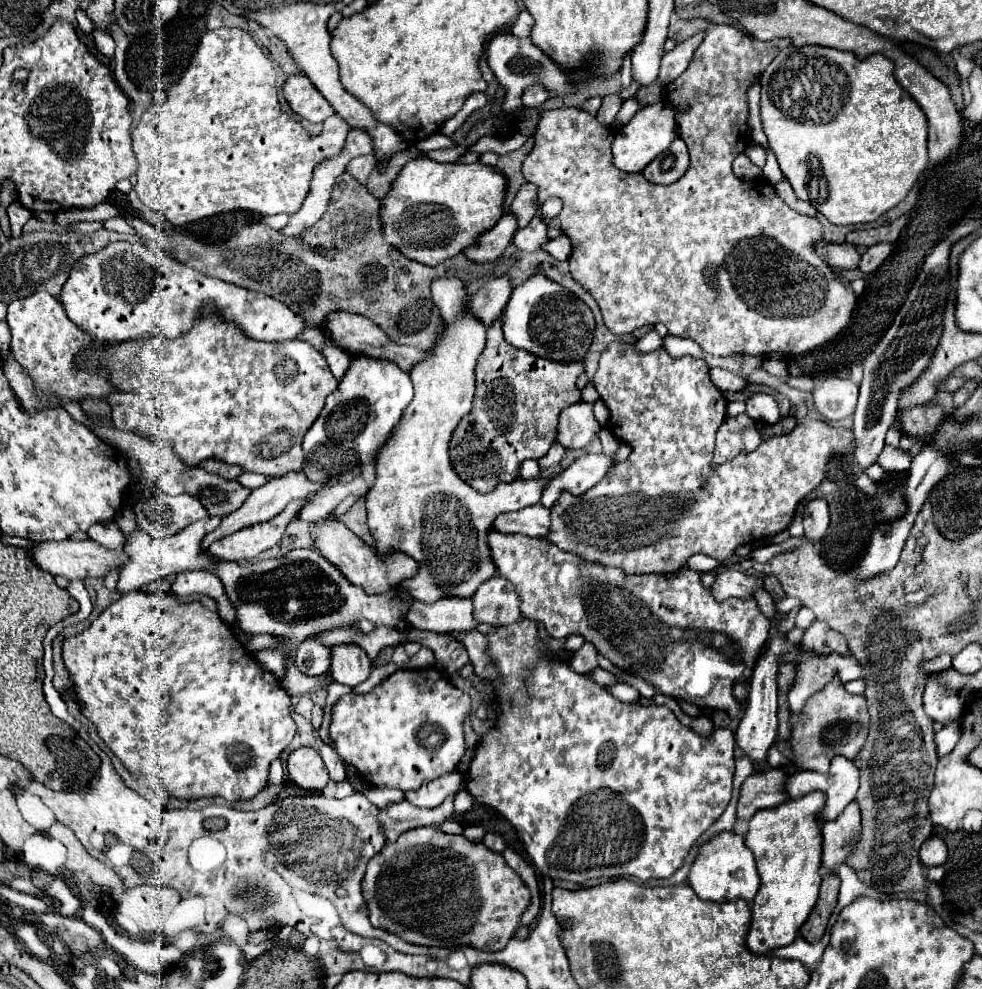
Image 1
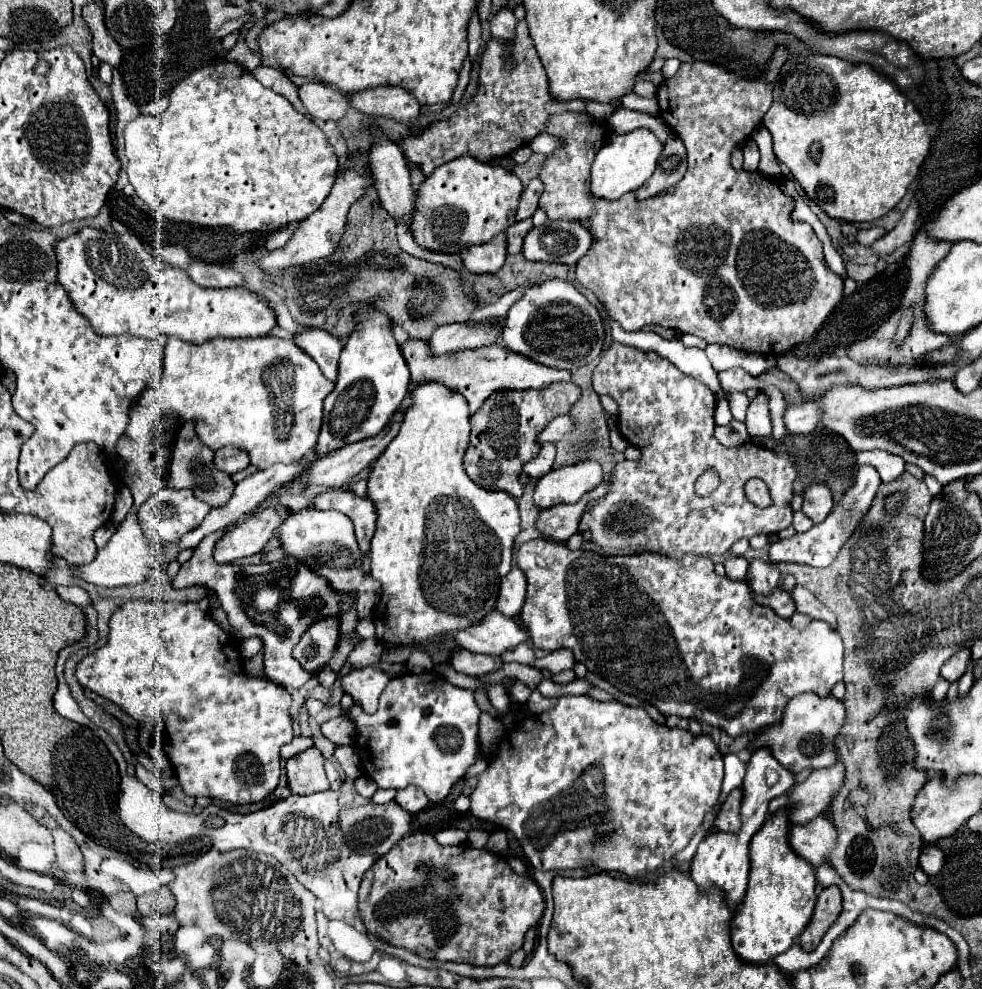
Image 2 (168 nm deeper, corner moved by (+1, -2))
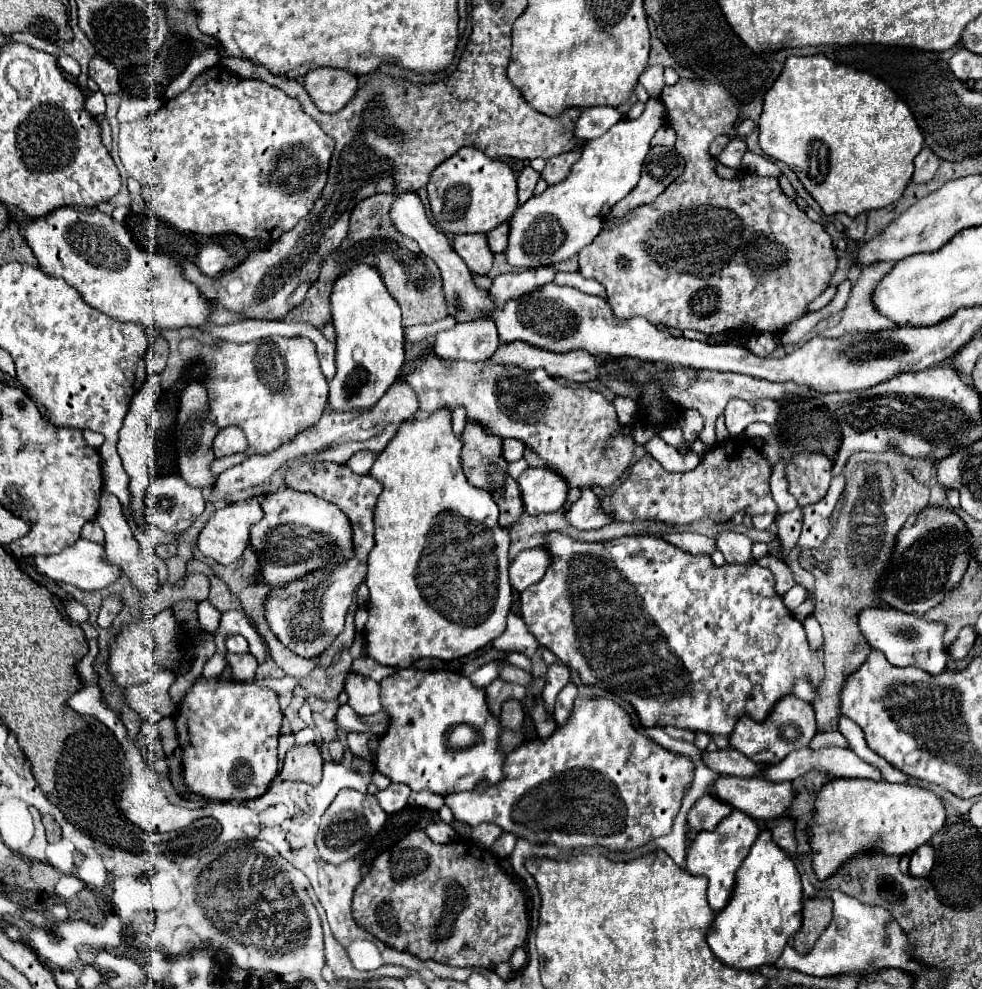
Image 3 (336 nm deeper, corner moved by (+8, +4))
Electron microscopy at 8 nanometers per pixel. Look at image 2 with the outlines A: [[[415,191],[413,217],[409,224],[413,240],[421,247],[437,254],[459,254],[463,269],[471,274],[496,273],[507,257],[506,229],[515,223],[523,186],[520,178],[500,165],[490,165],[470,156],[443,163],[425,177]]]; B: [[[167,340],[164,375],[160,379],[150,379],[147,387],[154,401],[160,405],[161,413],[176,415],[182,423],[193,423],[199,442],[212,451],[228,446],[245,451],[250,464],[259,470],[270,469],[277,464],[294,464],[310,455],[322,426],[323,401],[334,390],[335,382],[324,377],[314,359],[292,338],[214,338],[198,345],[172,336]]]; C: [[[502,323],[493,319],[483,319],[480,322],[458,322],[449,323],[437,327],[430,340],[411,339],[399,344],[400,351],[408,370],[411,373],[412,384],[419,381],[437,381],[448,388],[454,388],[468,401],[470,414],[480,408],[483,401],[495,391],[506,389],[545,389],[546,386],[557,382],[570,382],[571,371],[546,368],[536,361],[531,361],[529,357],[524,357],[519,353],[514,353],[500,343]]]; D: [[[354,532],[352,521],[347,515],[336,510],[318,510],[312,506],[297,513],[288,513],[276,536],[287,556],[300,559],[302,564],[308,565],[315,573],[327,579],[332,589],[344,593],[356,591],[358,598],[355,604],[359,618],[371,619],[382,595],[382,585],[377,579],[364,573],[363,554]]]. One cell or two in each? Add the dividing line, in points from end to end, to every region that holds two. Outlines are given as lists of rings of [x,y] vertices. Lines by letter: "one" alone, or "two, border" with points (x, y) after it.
A: two, border (504, 232), (498, 232), (480, 245), (465, 246), (459, 253)
B: one
C: two, border (427, 340), (429, 348), (438, 354), (462, 348), (483, 346), (496, 341), (499, 342)
D: one

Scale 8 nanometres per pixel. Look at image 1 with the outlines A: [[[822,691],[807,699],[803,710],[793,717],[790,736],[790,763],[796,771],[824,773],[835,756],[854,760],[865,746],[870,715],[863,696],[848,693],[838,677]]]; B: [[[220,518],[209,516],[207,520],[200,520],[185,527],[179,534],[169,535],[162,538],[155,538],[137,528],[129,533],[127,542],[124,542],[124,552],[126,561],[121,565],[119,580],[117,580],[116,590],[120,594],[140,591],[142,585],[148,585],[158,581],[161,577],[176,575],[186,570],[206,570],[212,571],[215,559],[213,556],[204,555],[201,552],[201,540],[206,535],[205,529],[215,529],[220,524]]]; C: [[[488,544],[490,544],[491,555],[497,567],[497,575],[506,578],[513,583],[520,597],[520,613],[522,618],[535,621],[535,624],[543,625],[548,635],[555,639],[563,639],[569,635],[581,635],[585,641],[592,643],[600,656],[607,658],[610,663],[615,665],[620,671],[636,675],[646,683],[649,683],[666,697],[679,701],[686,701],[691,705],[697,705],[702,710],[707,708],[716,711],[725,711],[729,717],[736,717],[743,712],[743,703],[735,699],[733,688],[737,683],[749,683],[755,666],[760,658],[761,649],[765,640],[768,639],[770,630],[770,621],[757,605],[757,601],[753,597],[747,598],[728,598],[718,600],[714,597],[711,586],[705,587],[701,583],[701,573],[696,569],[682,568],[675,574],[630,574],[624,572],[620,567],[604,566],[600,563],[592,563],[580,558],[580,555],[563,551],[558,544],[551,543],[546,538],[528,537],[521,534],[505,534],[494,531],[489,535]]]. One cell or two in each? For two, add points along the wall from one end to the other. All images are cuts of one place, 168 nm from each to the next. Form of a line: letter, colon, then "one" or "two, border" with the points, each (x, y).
A: one
B: one
C: one

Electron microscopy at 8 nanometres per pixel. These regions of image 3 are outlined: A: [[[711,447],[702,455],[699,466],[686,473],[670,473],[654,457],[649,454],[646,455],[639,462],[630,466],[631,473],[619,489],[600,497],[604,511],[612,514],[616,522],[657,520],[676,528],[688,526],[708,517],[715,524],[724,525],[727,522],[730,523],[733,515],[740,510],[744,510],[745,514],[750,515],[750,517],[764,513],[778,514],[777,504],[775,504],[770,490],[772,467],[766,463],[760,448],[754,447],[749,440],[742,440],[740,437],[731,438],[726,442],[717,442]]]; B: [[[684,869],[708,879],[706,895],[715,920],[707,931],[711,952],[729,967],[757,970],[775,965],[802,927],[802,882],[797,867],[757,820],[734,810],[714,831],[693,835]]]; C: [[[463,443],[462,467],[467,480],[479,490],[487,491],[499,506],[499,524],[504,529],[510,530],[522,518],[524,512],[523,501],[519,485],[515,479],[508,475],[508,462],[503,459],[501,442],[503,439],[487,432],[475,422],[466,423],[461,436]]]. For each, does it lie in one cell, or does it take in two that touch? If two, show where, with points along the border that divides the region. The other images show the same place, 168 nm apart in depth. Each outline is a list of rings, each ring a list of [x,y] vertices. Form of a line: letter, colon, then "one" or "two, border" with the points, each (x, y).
A: one
B: two, border (762, 828), (735, 873), (733, 894), (726, 905), (715, 913)
C: one

